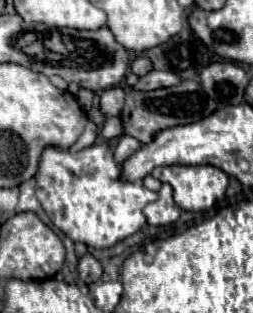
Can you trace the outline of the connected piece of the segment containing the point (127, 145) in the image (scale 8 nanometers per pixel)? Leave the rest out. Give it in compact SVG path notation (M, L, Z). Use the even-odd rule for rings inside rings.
M122 136L120 138L120 142L118 142L118 146L116 146L116 150L114 150L114 158L116 158L116 162L124 162L124 160L128 160L136 150L140 150L140 142L136 140L136 138L132 138L132 136Z

